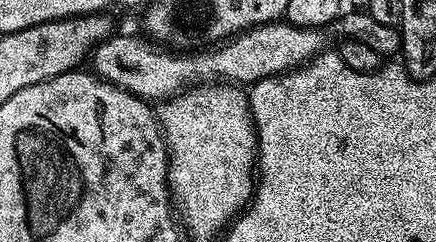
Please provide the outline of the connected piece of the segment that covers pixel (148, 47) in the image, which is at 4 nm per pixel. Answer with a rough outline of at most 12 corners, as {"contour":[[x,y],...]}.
{"contour":[[284,20],[176,54],[134,36],[96,48],[95,75],[146,102],[226,78],[250,86],[323,53]]}

